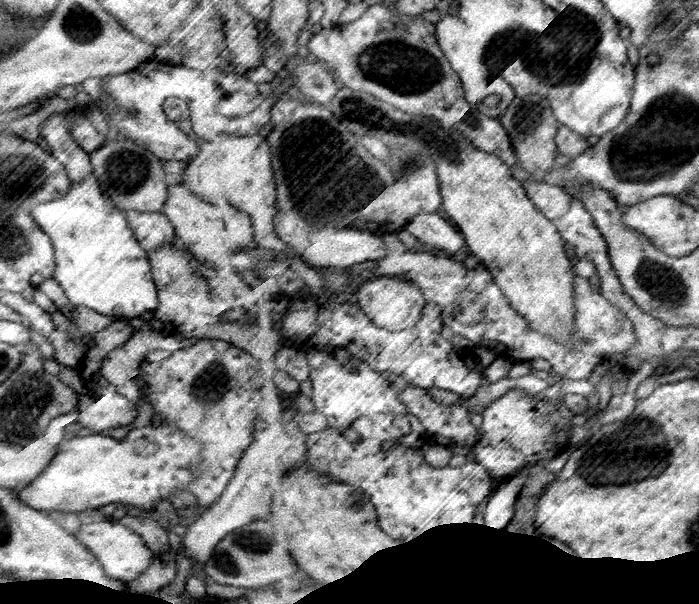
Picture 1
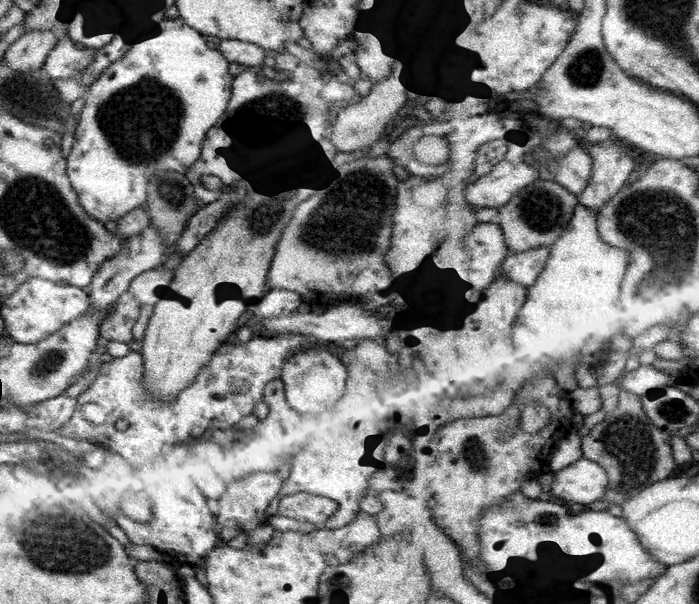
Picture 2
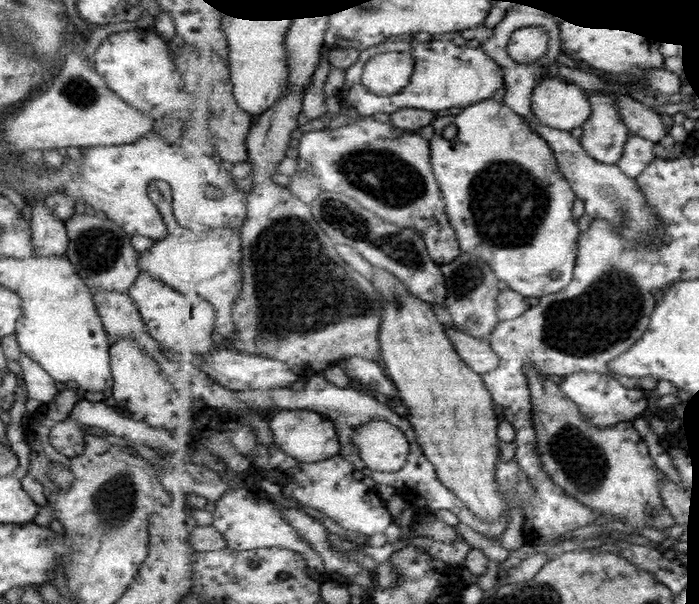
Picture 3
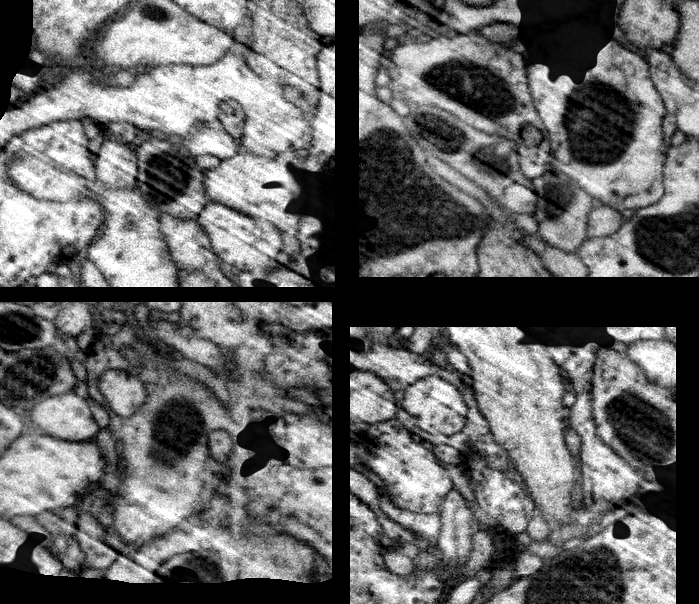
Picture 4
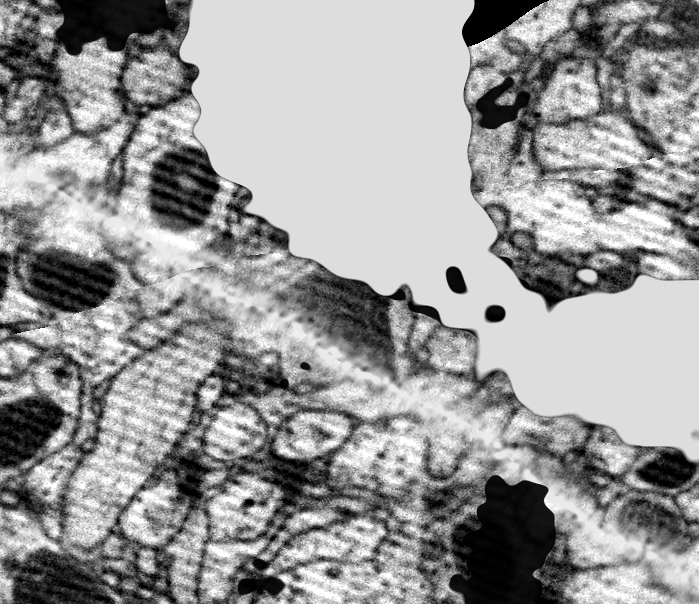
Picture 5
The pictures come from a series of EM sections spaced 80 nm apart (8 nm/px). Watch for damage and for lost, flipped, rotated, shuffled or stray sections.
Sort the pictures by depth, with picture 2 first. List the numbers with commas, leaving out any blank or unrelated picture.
2, 1, 3, 4, 5

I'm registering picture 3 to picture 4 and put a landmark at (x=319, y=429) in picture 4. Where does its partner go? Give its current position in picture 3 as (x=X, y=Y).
(x=252, y=513)

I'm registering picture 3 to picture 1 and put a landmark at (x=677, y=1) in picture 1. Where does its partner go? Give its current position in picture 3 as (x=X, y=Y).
(x=636, y=177)

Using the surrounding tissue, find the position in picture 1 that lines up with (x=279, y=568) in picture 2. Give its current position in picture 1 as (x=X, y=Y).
(x=414, y=484)

